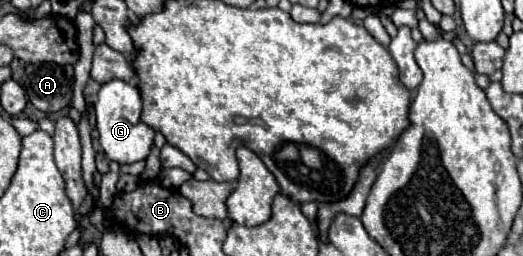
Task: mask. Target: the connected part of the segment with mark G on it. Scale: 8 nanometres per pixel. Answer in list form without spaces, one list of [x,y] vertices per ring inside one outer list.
[[[113,79],[101,85],[97,103],[95,103],[95,115],[97,115],[97,131],[99,131],[99,143],[107,155],[107,159],[117,163],[135,163],[149,155],[153,147],[153,135],[155,131],[141,121],[141,95],[139,89],[131,83],[125,83],[121,79]]]

